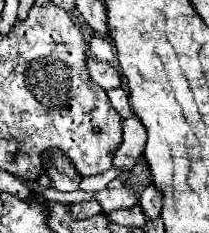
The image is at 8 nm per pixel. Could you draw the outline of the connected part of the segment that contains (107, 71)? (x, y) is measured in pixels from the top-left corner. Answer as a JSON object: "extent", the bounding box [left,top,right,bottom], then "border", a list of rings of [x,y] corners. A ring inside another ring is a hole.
{"extent":[88,60,122,90],"border":[[[88,60],[88,72],[92,76],[92,80],[102,86],[104,90],[112,90],[112,88],[120,88],[122,86],[122,76],[118,74],[118,70],[114,66],[110,66],[108,62],[98,62],[98,60]]]}

